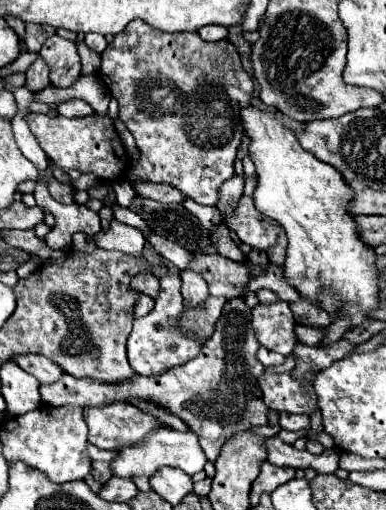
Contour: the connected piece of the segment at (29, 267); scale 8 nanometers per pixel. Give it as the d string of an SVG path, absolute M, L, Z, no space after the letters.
M30 254L30 259L16 270L18 277L23 279L36 271L40 265L39 261L41 261L39 257L35 256L34 254Z

